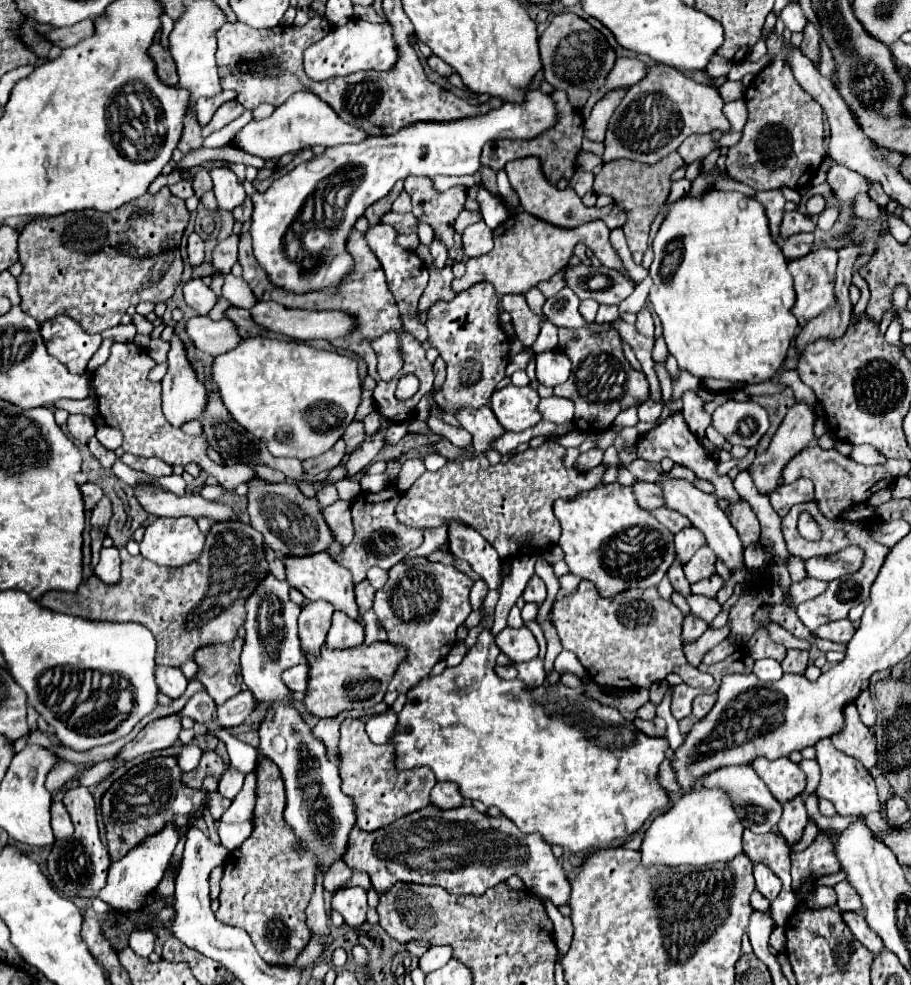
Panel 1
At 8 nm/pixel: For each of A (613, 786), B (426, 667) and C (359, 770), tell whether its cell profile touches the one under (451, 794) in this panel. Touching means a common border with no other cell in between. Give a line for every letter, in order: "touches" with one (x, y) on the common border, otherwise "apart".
A: touches (454, 786)
B: apart
C: touches (430, 792)

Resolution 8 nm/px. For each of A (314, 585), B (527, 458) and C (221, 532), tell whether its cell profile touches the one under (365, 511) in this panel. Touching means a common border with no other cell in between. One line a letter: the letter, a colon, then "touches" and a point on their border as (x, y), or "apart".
A: touches (346, 568)
B: touches (403, 523)
C: apart

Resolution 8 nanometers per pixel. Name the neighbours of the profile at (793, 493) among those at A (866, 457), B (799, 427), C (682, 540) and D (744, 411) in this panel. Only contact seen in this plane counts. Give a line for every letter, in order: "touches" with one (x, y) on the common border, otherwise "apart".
A: apart
B: touches (774, 489)
C: apart
D: apart

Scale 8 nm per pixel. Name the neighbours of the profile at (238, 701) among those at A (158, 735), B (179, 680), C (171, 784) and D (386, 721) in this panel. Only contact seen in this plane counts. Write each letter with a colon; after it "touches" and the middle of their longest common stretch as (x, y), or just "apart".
A: apart
B: apart
C: apart
D: apart

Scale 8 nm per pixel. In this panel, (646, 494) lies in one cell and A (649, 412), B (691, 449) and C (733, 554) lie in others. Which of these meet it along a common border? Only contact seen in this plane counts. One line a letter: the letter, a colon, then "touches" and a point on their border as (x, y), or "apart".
A: apart
B: apart
C: touches (663, 497)

